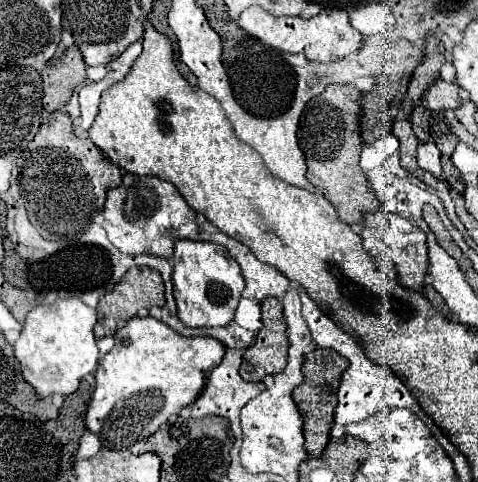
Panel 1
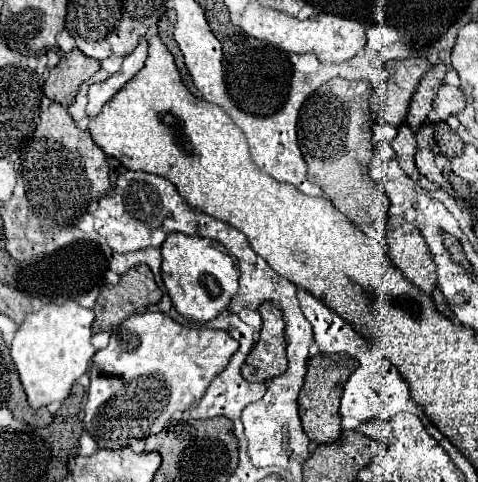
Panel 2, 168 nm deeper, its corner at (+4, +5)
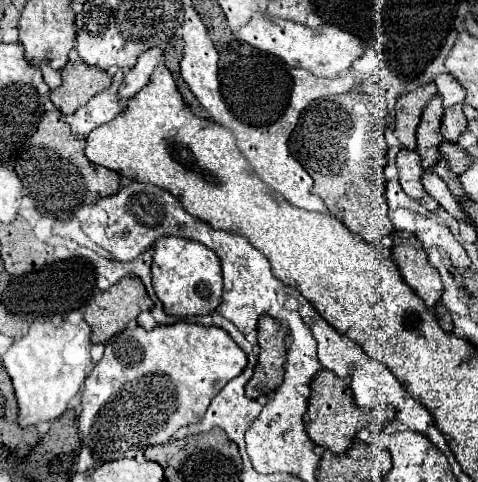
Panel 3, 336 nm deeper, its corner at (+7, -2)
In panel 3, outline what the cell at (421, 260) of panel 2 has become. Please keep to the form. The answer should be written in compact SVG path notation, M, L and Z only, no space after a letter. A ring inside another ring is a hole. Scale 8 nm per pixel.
M396 230L392 238L392 260L396 262L400 276L424 300L428 308L434 308L442 294L442 280L436 268L430 266L422 244L414 234L402 230Z

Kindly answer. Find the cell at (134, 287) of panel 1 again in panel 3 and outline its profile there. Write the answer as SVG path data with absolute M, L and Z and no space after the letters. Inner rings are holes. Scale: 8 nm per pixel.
M124 276L118 284L110 286L106 292L96 294L96 296L90 300L88 308L86 308L84 320L86 320L86 322L90 324L90 328L92 328L92 342L94 342L94 344L96 344L96 342L102 342L102 344L108 342L114 334L122 332L122 330L128 326L130 320L136 320L136 316L138 316L140 312L150 310L150 308L152 308L152 300L150 300L144 284L142 284L142 280L136 278L136 276Z

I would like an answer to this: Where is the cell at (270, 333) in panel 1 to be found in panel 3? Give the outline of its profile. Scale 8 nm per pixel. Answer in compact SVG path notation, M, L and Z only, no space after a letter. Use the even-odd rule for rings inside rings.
M260 316L258 320L258 364L252 378L246 384L246 394L250 398L262 398L274 392L284 378L286 362L286 330L272 316Z

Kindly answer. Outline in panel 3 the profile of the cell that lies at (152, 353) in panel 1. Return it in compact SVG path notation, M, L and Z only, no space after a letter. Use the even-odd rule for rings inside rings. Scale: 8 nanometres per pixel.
M190 322L154 326L152 330L144 330L142 326L134 326L132 330L126 328L106 342L102 360L86 378L82 412L78 416L82 440L90 448L94 460L102 462L134 458L136 452L146 446L164 444L180 426L202 420L212 396L216 396L228 380L238 376L246 362L246 354L222 328L204 328Z

